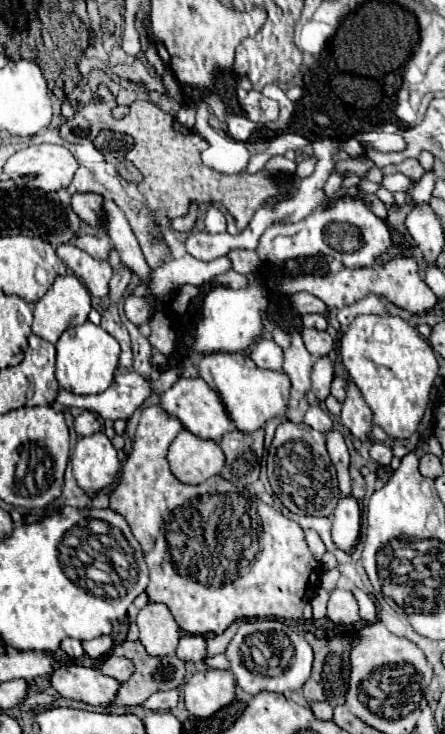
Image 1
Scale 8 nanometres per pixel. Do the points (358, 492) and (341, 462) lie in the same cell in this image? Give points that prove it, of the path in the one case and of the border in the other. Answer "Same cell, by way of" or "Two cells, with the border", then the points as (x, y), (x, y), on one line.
Two cells, with the border (351, 496), (352, 488), (351, 477), (349, 474), (349, 466), (351, 466), (353, 462)

